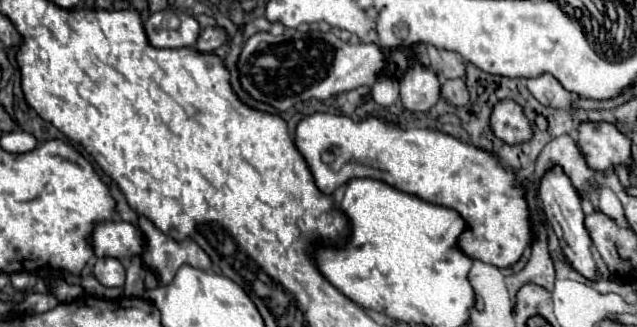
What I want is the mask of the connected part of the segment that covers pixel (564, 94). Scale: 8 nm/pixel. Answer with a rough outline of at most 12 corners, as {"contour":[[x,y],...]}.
{"contour":[[553,76],[527,80],[527,90],[551,108],[567,108],[573,94]]}

